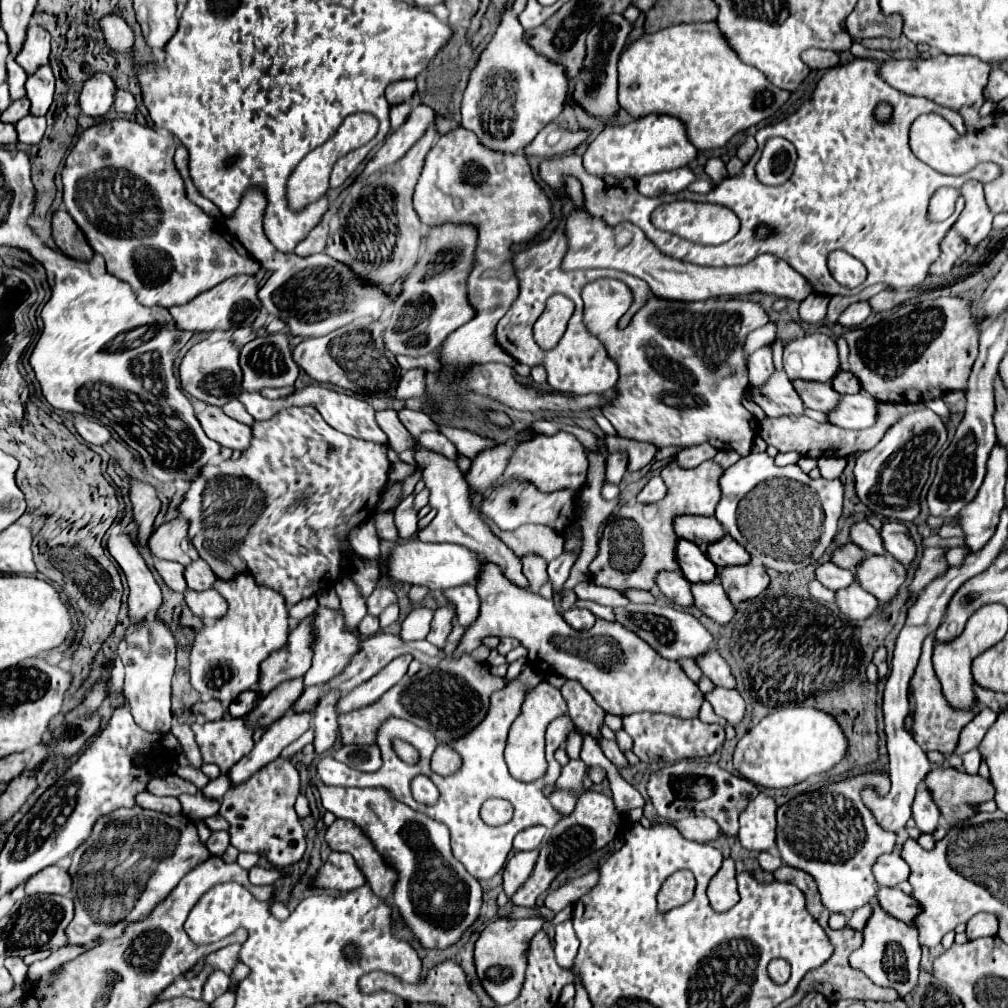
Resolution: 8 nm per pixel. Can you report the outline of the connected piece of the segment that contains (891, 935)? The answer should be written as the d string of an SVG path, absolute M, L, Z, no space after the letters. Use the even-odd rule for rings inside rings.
M877 900L871 904L873 912L863 928L863 944L851 954L851 966L865 972L875 984L889 986L899 992L901 998L905 998L915 986L917 986L917 974L919 974L919 960L921 960L921 946L917 940L917 932L913 926L907 926L905 922L889 916Z

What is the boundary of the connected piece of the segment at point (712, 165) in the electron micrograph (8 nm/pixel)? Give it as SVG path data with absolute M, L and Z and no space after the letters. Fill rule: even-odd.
M709 158L707 166L705 166L705 172L707 172L709 178L713 180L713 184L719 184L723 178L727 178L725 164L723 164L719 158Z

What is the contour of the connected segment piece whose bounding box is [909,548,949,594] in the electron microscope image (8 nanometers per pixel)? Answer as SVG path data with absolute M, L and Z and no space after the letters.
M925 548L923 550L921 564L915 572L911 586L909 586L911 594L923 592L923 588L927 588L927 584L931 584L939 576L943 576L943 572L947 572L949 564L945 560L945 554L947 554L947 548Z

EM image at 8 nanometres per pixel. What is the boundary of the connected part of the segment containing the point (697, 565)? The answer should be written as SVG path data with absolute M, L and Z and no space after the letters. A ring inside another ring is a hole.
M679 540L677 562L689 582L713 582L717 578L717 566L689 540Z

